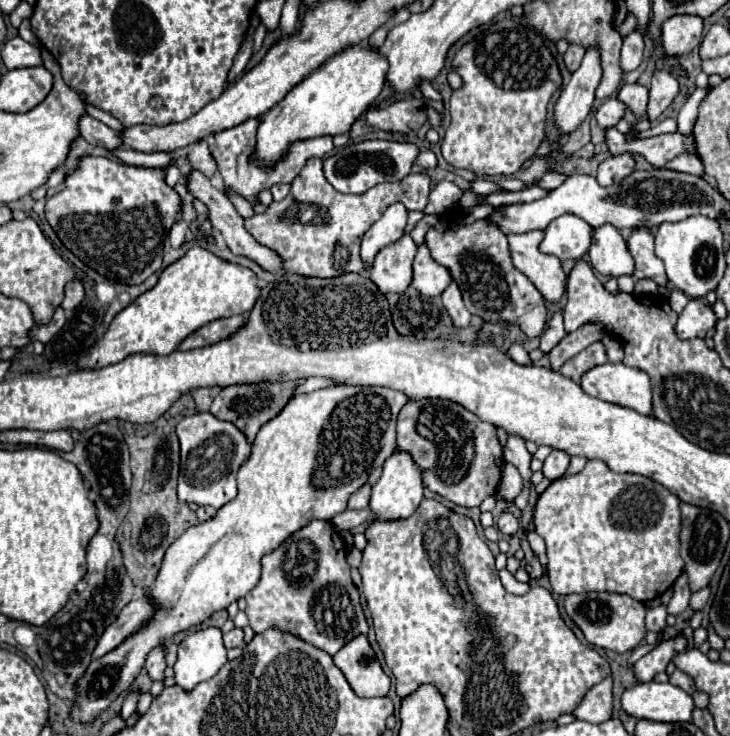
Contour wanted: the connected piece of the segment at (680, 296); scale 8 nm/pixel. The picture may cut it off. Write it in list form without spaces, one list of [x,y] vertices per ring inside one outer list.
[[[673,290],[673,292],[669,294],[669,304],[671,304],[671,308],[673,308],[677,314],[687,306],[687,302],[689,302],[689,298],[687,298],[683,292],[679,292],[679,290]]]

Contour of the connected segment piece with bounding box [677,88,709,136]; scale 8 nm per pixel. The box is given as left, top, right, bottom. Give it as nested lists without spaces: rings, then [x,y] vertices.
[[[697,88],[697,90],[689,96],[689,100],[685,102],[685,106],[681,108],[681,112],[679,112],[679,116],[677,116],[677,132],[679,132],[679,134],[683,134],[683,136],[689,136],[689,134],[691,134],[693,124],[695,124],[695,120],[697,120],[697,108],[699,108],[701,100],[707,96],[707,92],[709,92],[709,88]]]

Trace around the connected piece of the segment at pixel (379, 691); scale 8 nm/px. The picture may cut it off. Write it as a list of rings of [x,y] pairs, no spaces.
[[[357,636],[345,644],[333,656],[333,660],[359,698],[387,696],[389,678],[381,670],[381,664],[377,662],[367,636]]]

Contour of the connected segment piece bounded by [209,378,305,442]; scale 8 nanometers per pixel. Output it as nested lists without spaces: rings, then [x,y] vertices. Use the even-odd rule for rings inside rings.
[[[305,378],[301,380],[289,380],[289,382],[279,382],[279,384],[271,384],[271,382],[257,382],[257,384],[235,384],[235,386],[225,386],[221,390],[221,394],[213,400],[211,404],[211,414],[219,420],[227,420],[231,424],[235,424],[251,442],[255,438],[255,434],[259,432],[259,428],[275,418],[291,400],[293,392],[297,386],[301,386],[305,382]]]

